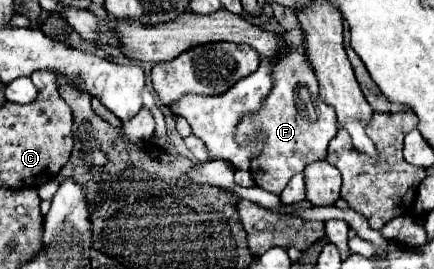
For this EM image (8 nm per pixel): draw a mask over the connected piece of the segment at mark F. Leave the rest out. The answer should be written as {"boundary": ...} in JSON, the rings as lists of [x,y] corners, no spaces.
{"boundary":[[[286,40],[284,44],[286,48],[270,60],[274,82],[272,90],[264,98],[260,110],[248,112],[240,118],[234,132],[234,140],[240,146],[252,146],[260,140],[264,142],[262,152],[250,160],[250,174],[256,186],[272,194],[280,194],[288,180],[302,172],[306,164],[324,158],[328,142],[336,136],[336,114],[318,98],[318,80],[306,48],[292,46]]]}

